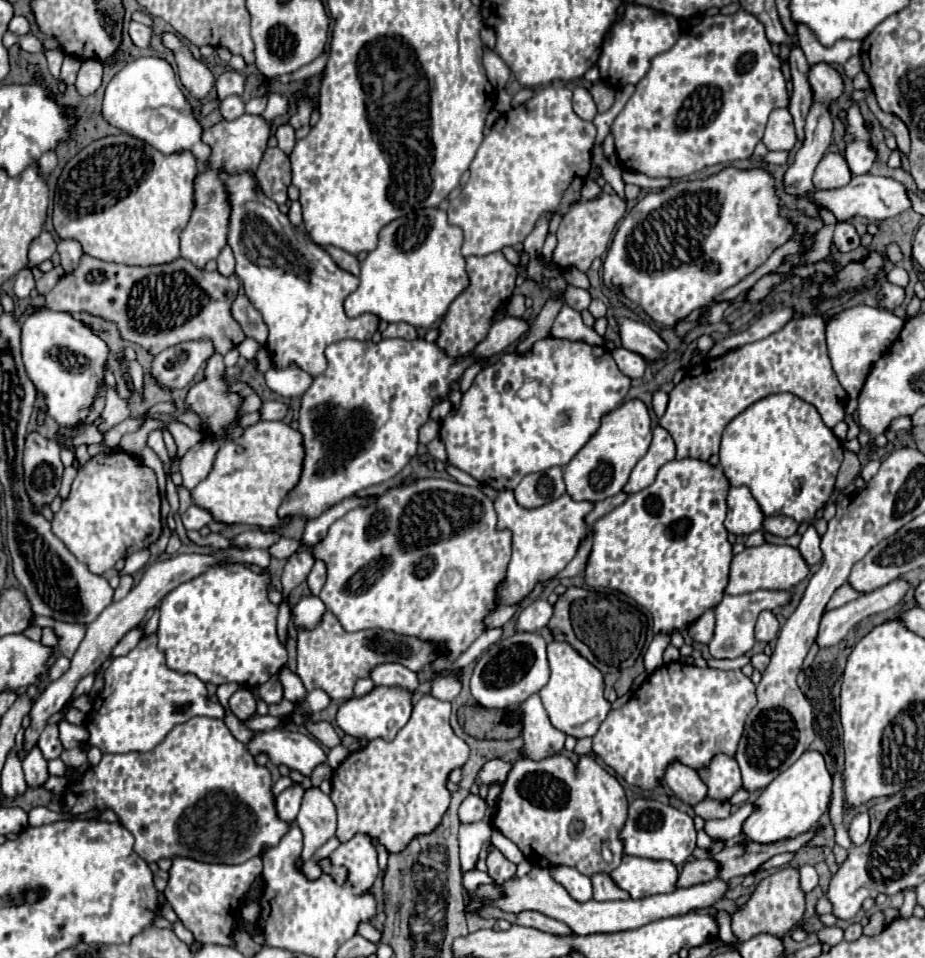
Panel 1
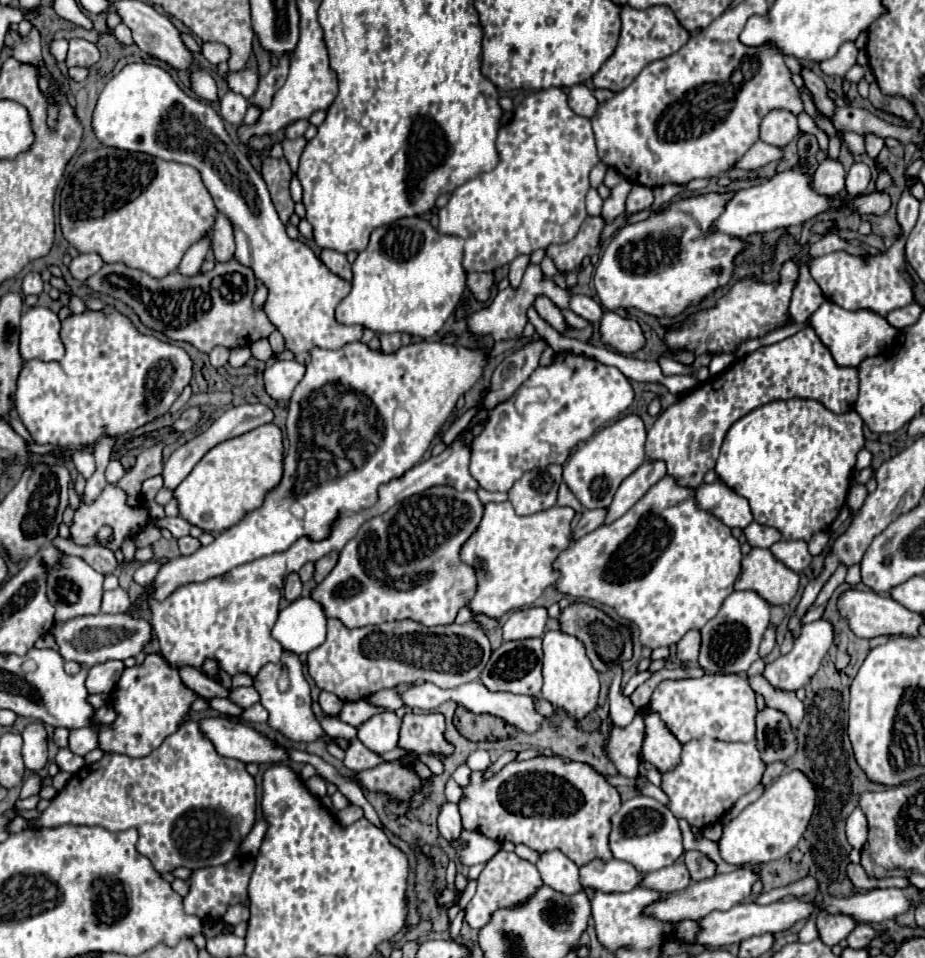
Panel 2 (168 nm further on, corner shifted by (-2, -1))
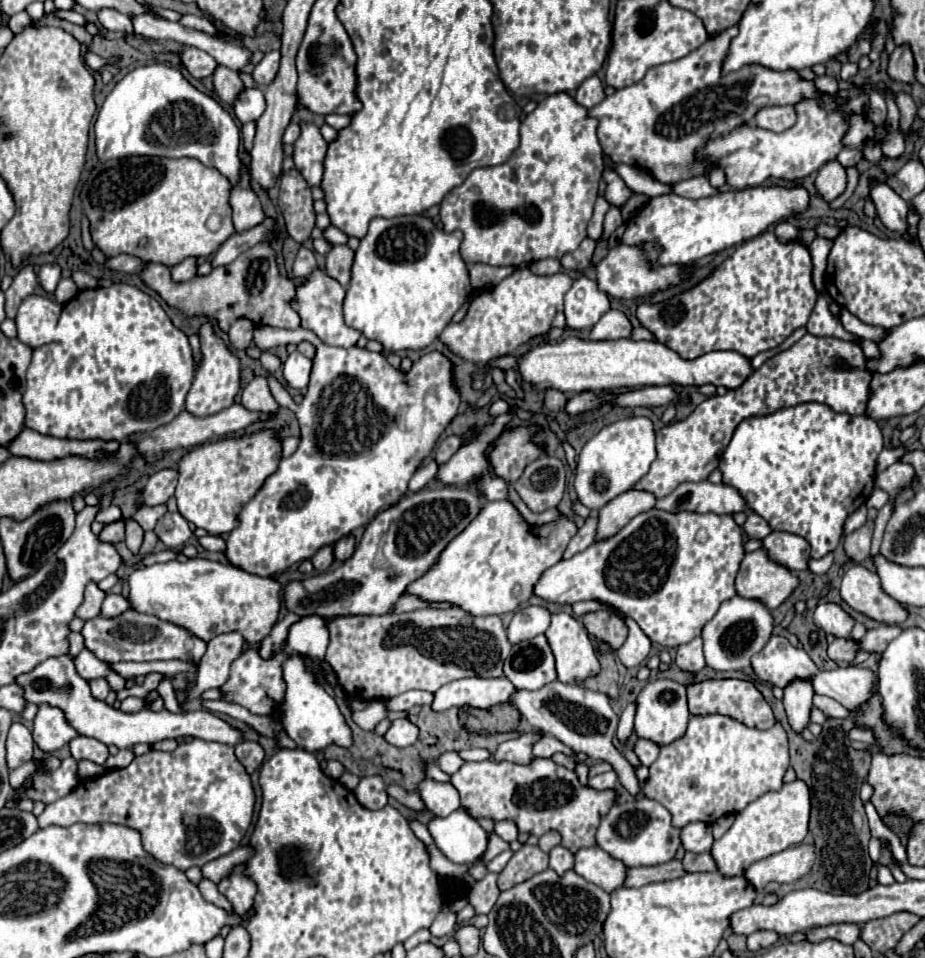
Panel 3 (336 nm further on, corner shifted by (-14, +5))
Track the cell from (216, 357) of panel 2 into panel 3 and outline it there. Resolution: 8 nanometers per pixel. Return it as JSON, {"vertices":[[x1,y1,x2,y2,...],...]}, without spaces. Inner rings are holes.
{"vertices":[[237,318,235,324,229,328,229,340,235,348,247,348,253,340,255,324,249,318]]}

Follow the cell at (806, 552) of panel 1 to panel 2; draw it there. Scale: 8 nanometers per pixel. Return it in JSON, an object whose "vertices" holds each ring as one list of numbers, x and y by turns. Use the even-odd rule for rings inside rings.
{"vertices":[[779,540,769,550,775,554,777,560,787,564,795,572,803,572,813,562,805,540]]}

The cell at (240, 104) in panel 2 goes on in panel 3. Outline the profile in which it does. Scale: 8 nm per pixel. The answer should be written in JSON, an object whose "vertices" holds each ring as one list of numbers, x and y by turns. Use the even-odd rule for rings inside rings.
{"vertices":[[247,88,239,94,235,102,235,116,245,124,245,122,255,122,265,110,265,98,263,92,257,88]]}

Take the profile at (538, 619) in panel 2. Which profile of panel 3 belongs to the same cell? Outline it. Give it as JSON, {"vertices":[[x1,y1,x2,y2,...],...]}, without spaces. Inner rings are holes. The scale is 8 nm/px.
{"vertices":[[527,606,513,616,513,620,507,628,509,642,515,644,515,642,531,640,531,638,543,634,549,628,549,622,551,622,549,610,545,610,541,606]]}

